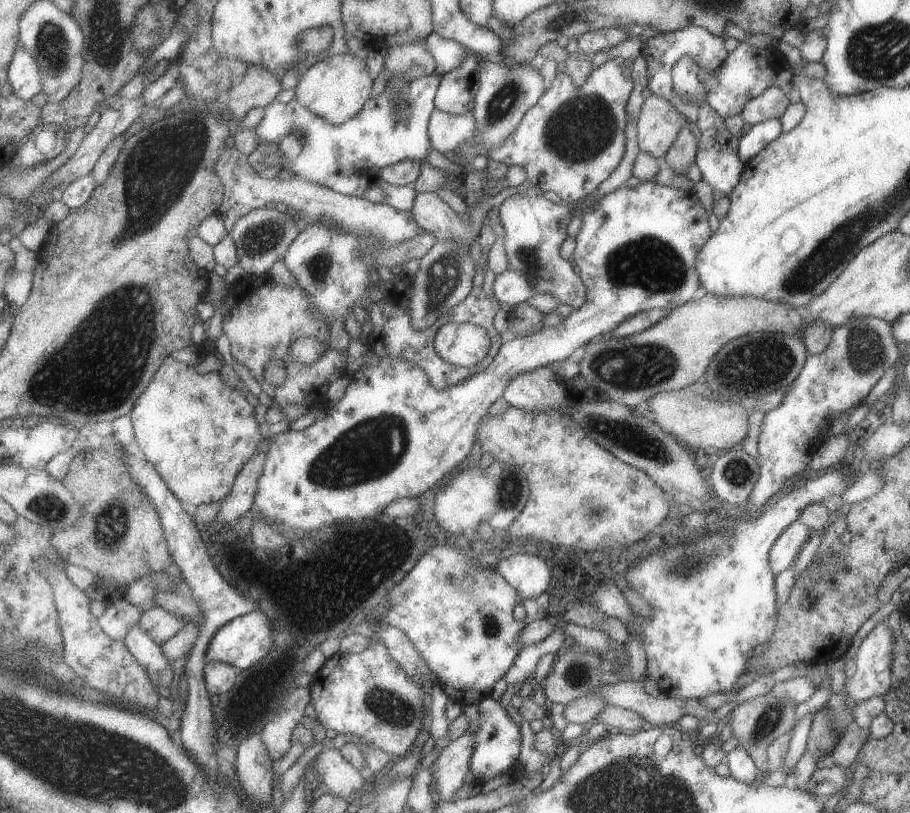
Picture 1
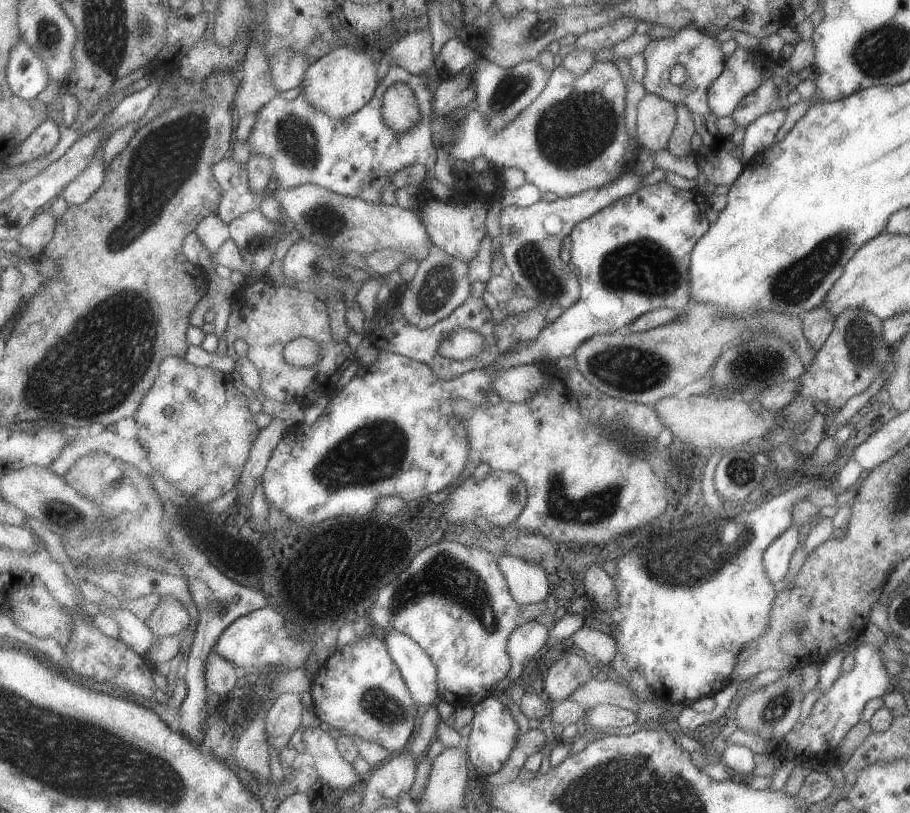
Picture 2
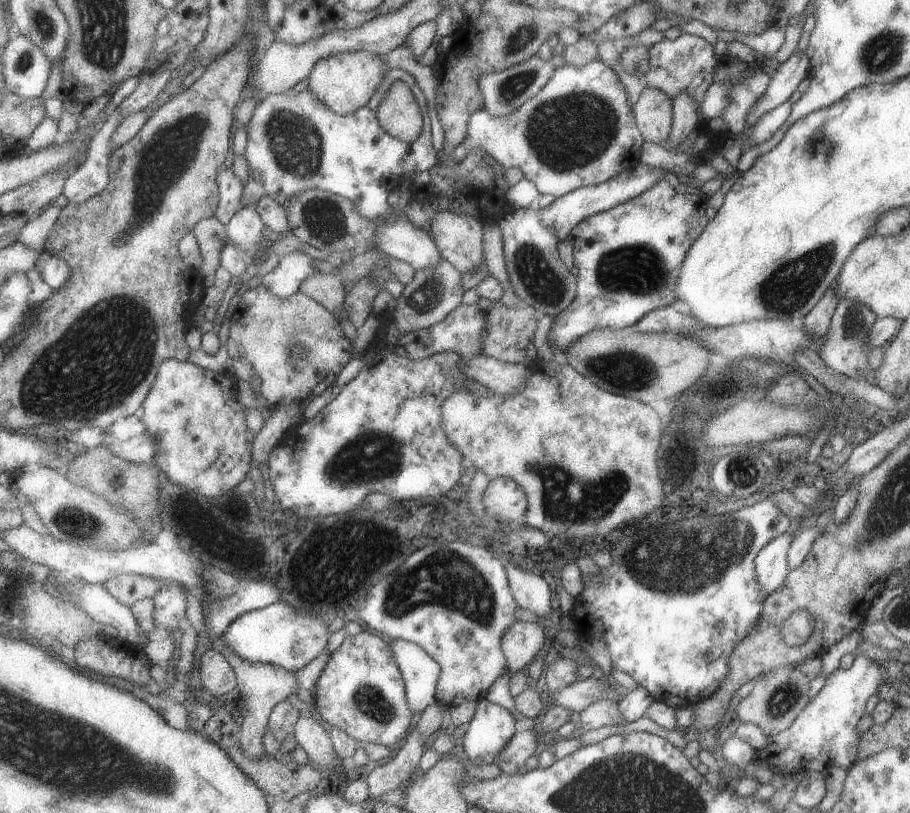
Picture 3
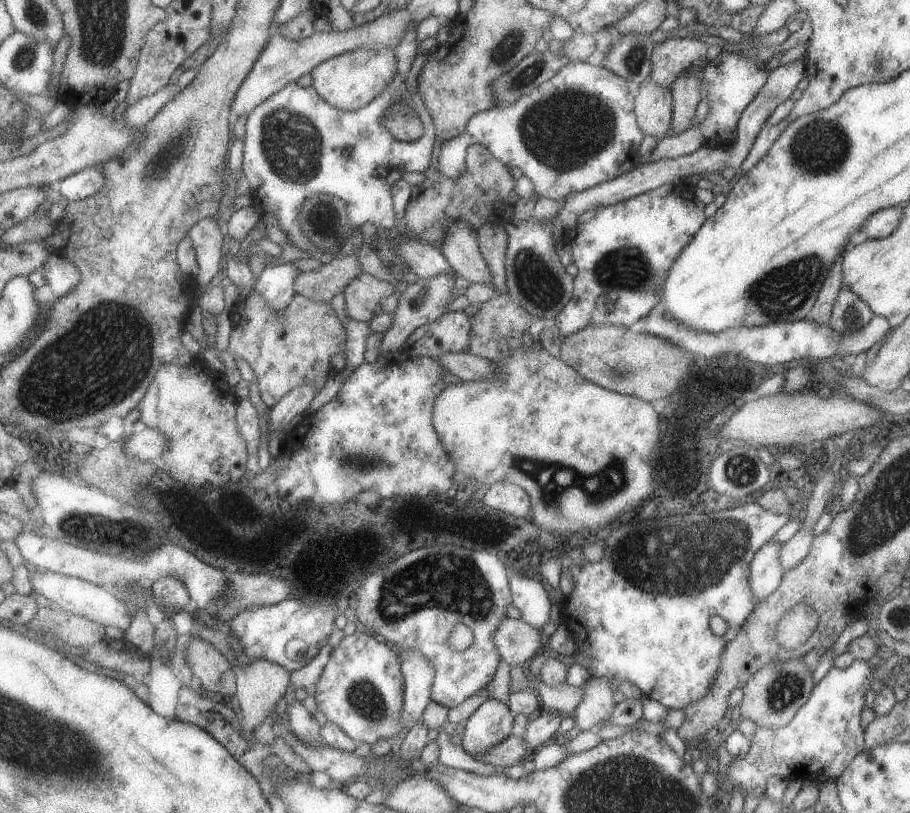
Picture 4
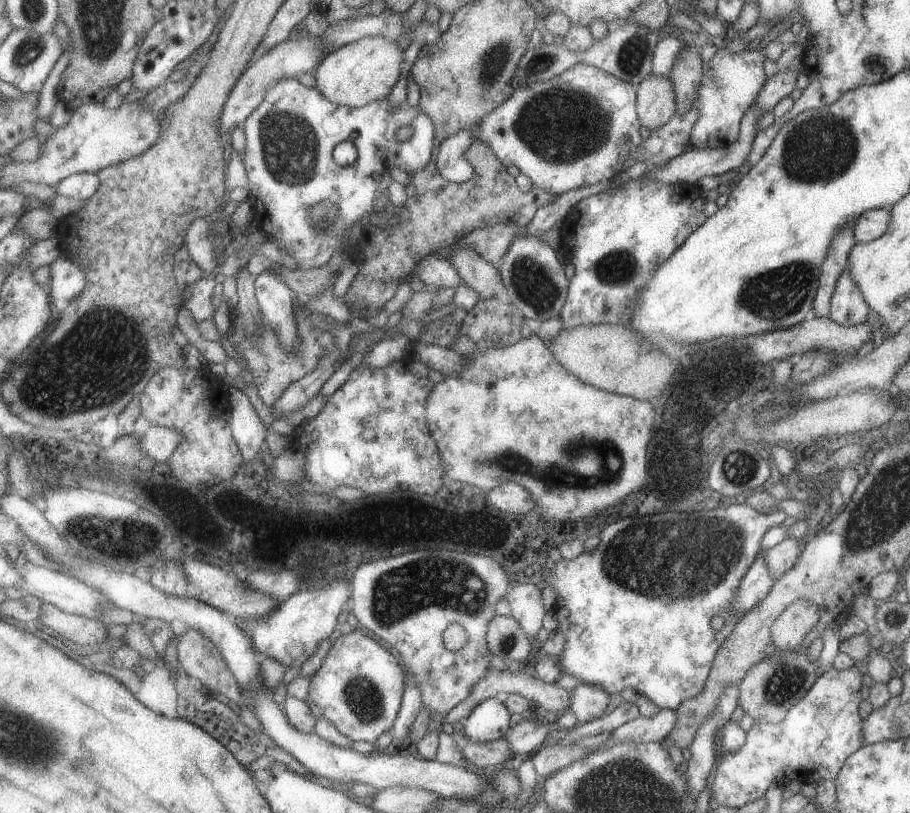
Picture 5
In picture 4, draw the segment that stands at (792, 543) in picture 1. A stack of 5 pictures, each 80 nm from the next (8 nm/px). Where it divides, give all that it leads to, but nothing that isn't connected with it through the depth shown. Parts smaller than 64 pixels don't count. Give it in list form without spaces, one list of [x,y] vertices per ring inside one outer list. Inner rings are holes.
[[[767,541],[751,559],[748,583],[757,600],[771,594],[781,582],[784,571],[779,560],[781,545],[778,541]]]

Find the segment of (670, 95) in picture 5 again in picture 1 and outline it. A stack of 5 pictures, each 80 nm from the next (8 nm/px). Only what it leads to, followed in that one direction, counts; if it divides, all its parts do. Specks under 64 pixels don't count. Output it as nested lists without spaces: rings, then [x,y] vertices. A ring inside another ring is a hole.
[[[653,94],[644,98],[636,122],[638,150],[645,152],[649,156],[653,156],[657,161],[661,161],[661,158],[669,150],[671,143],[675,140],[677,133],[686,125],[689,125],[689,122],[664,98]]]

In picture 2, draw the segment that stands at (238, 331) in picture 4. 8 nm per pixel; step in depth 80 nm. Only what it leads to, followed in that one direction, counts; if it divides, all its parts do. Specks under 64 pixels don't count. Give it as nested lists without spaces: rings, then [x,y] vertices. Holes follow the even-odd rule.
[[[260,276],[233,300],[233,314],[226,330],[227,354],[234,361],[239,360],[235,344],[237,338],[245,340],[248,345],[246,357],[257,368],[261,376],[261,391],[267,398],[282,404],[298,403],[302,408],[316,403],[322,396],[333,392],[335,384],[343,376],[343,370],[357,361],[347,341],[340,343],[333,338],[330,311],[328,304],[314,292],[285,287]],[[301,337],[309,337],[322,344],[317,364],[298,367],[287,362],[285,347]]]

